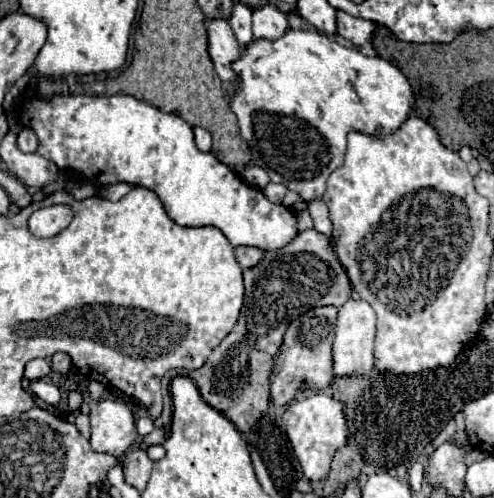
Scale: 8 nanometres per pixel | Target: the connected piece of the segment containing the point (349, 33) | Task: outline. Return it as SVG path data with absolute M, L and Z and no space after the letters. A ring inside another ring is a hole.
M337 11L337 33L345 39L349 39L353 45L363 45L369 43L375 31L375 23L367 19L357 19L347 15L345 11Z

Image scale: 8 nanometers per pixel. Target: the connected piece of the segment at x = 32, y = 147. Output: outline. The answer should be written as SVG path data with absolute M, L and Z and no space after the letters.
M25 127L25 129L17 135L17 145L19 145L19 149L21 149L21 151L25 151L25 153L37 151L39 141L37 141L35 131L33 131L33 129L29 129L29 127Z

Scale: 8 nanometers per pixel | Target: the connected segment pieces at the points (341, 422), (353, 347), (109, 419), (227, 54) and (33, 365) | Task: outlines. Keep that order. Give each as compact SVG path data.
M317 393L303 401L293 401L287 407L287 411L283 413L283 425L285 425L287 437L293 445L295 457L297 457L305 477L311 481L325 479L329 473L329 467L331 467L333 453L347 441L349 429L347 429L345 417L343 417L343 405L339 401L335 401L331 395Z
M349 299L337 317L333 341L333 371L335 377L367 377L373 369L373 339L375 339L375 311L363 299Z
M101 399L91 403L91 447L99 453L123 457L137 437L135 417L127 403Z
M211 21L207 23L207 35L209 35L209 55L215 65L215 71L223 83L237 85L239 75L233 71L233 63L241 57L241 45L235 41L235 35L231 33L231 27L227 21Z
M31 359L25 365L24 377L29 381L35 381L41 377L47 377L49 373L51 373L51 363L47 359Z

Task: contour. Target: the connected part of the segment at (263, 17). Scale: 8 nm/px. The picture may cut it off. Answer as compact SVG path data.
M265 5L253 9L253 39L279 39L289 29L287 15L275 9L273 5Z

